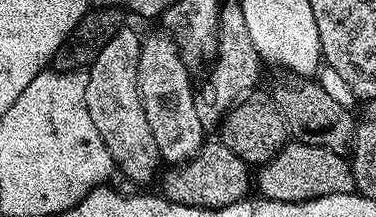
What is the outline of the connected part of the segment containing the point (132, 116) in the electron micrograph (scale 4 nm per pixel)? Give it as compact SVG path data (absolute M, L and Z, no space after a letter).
M129 26L117 30L116 36L89 65L85 106L89 106L89 118L93 118L93 126L97 126L97 134L101 134L118 171L123 171L135 184L147 184L155 175L155 179L160 175L161 161L157 141L153 139L153 130L149 130L149 118L145 118L145 106L141 102L140 43L140 33L135 33Z

